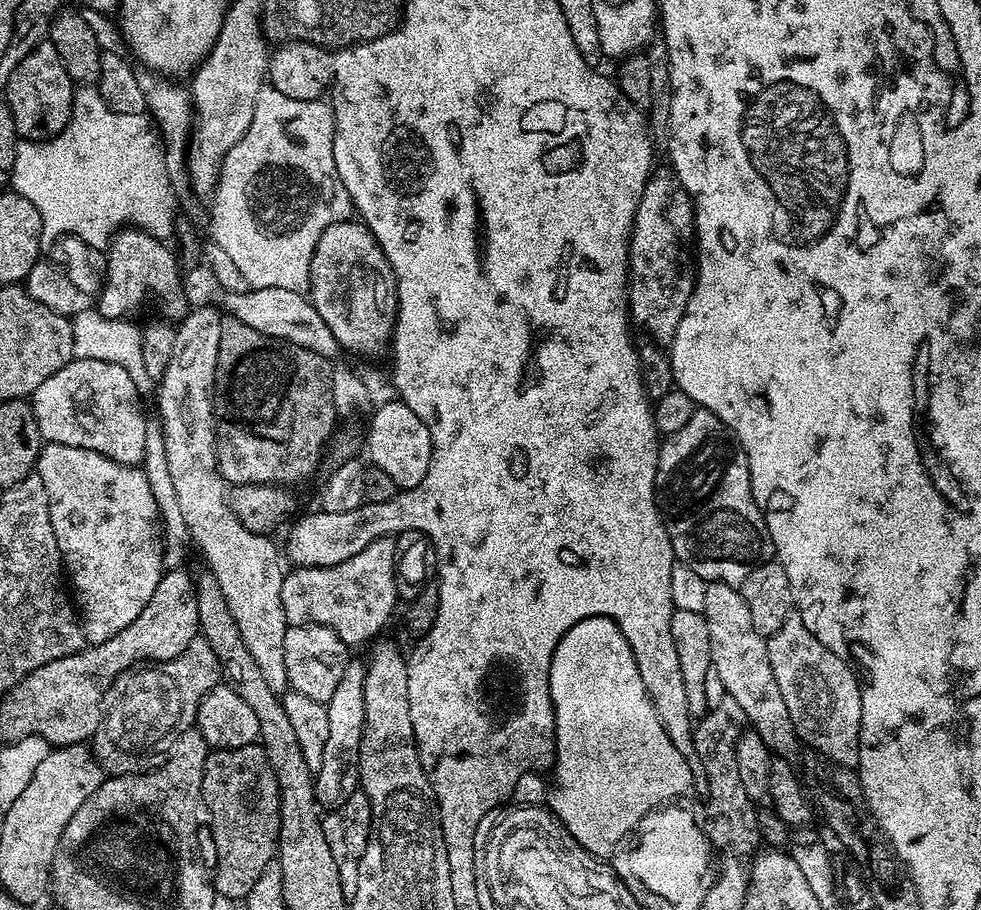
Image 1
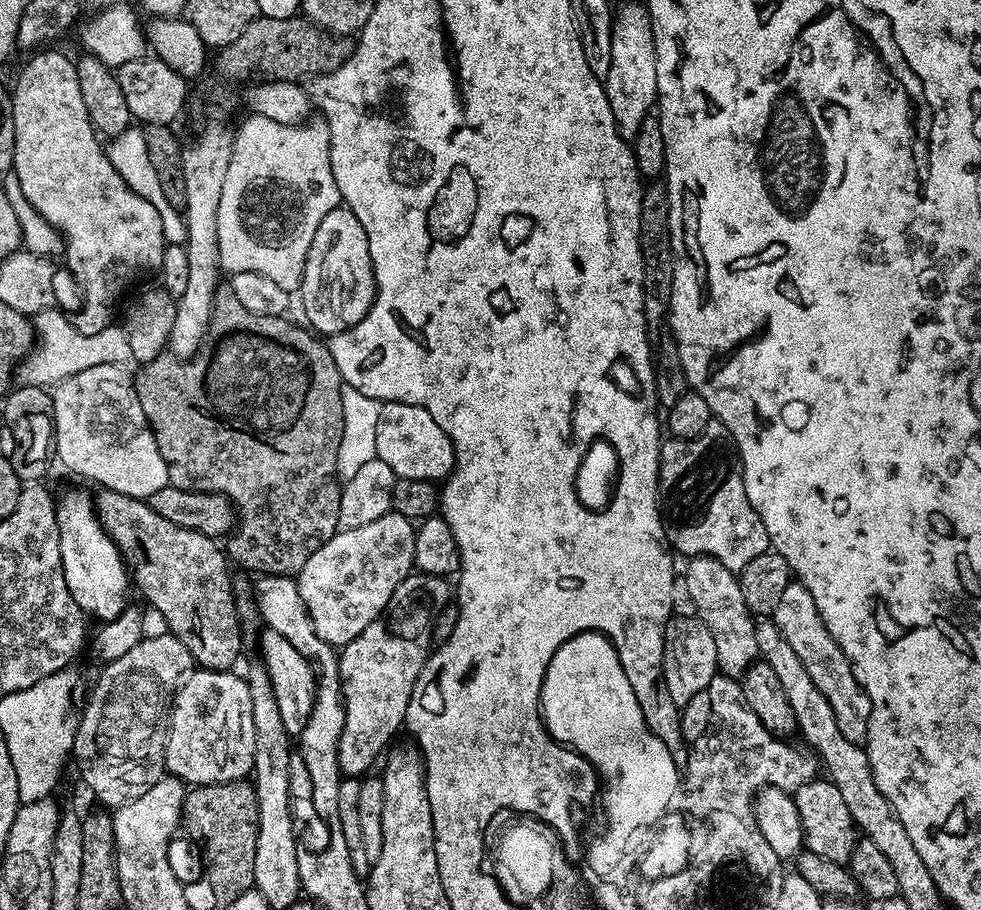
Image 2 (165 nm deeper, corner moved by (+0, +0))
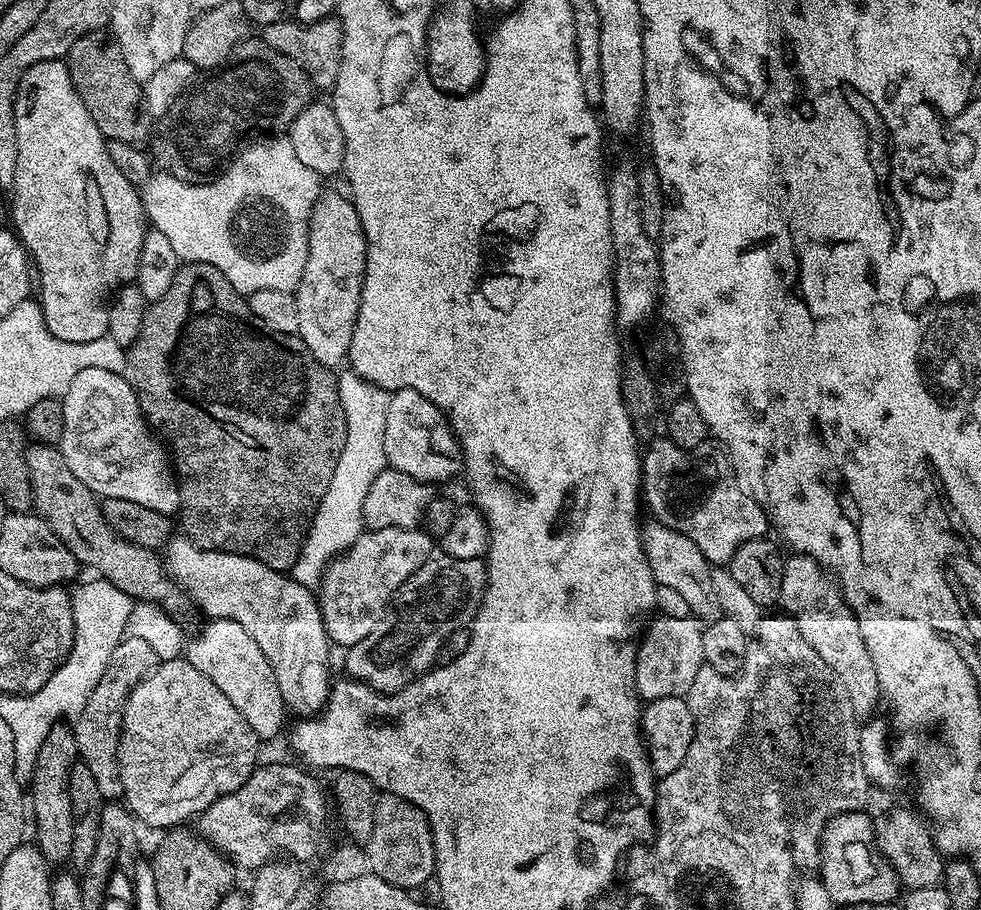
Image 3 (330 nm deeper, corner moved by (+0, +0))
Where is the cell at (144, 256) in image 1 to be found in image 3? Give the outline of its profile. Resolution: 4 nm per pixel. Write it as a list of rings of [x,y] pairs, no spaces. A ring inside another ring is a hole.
[[[64,60],[38,62],[22,74],[22,78],[18,82],[16,101],[12,104],[10,127],[18,138],[18,166],[16,167],[16,177],[10,189],[13,224],[11,227],[19,236],[20,243],[24,245],[24,251],[28,253],[31,263],[34,265],[34,272],[38,277],[38,288],[40,284],[38,303],[44,315],[44,321],[50,334],[54,334],[54,338],[62,338],[62,342],[94,342],[94,338],[108,335],[107,314],[114,293],[121,286],[135,281],[136,278],[146,231],[144,201],[141,193],[138,191],[137,185],[128,181],[126,174],[122,174],[122,170],[118,170],[118,166],[114,166],[114,161],[110,159],[108,141],[98,130],[94,118],[90,118],[90,110],[86,110],[82,98],[78,98],[78,90],[74,90],[74,82],[70,78],[70,70]]]

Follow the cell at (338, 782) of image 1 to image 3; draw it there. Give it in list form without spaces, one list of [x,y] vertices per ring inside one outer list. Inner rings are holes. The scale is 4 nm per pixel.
[[[437,555],[417,570],[417,572],[399,588],[392,598],[391,605],[383,618],[352,648],[347,649],[344,668],[349,677],[373,688],[375,692],[397,692],[407,684],[413,684],[420,676],[429,671],[437,663],[440,648],[454,634],[456,628],[471,625],[484,601],[484,588],[488,585],[488,570],[483,559],[463,560]]]

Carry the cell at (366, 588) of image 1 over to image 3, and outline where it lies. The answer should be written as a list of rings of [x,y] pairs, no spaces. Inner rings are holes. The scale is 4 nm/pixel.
[[[419,527],[365,530],[360,533],[360,537],[345,552],[340,553],[336,559],[330,561],[328,569],[324,571],[324,576],[318,585],[318,603],[329,641],[333,645],[341,644],[341,649],[344,650],[362,642],[362,638],[366,638],[366,634],[370,634],[370,630],[374,630],[374,626],[378,626],[378,622],[388,611],[397,590],[427,560],[433,559],[432,544],[434,548],[433,537]]]

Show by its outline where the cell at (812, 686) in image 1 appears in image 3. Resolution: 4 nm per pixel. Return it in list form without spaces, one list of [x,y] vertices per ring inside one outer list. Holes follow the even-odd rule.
[[[789,555],[782,570],[779,603],[784,604],[783,611],[798,626],[798,634],[802,634],[802,638],[814,646],[818,658],[834,670],[850,698],[852,711],[860,718],[871,717],[876,703],[879,705],[882,700],[878,674],[874,674],[874,662],[870,662],[870,650],[866,650],[866,642],[862,642],[862,630],[858,630],[856,616],[844,600],[835,579],[814,558]]]

